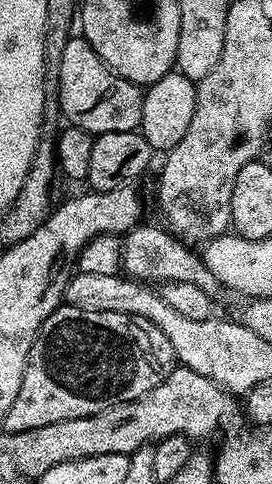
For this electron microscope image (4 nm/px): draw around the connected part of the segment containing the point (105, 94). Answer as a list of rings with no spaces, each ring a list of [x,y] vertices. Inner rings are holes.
[[[73,35],[62,49],[56,94],[60,101],[63,119],[71,127],[92,133],[93,137],[115,132],[135,132],[140,127],[144,105],[144,92],[141,85],[132,84],[117,74],[94,51],[83,35]]]

